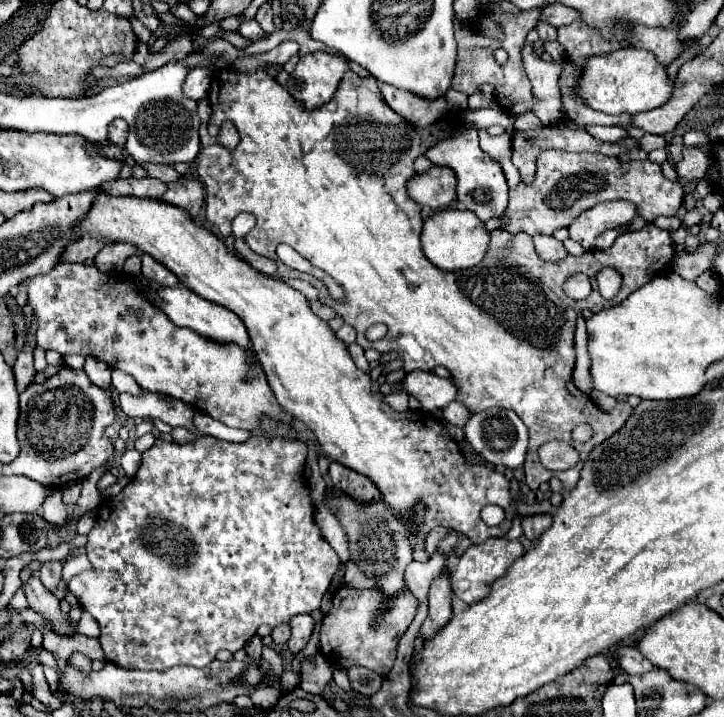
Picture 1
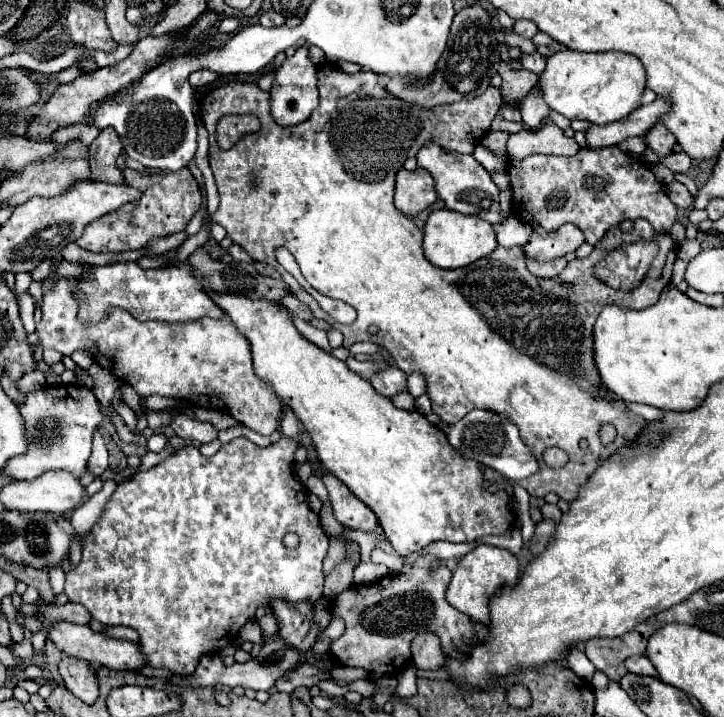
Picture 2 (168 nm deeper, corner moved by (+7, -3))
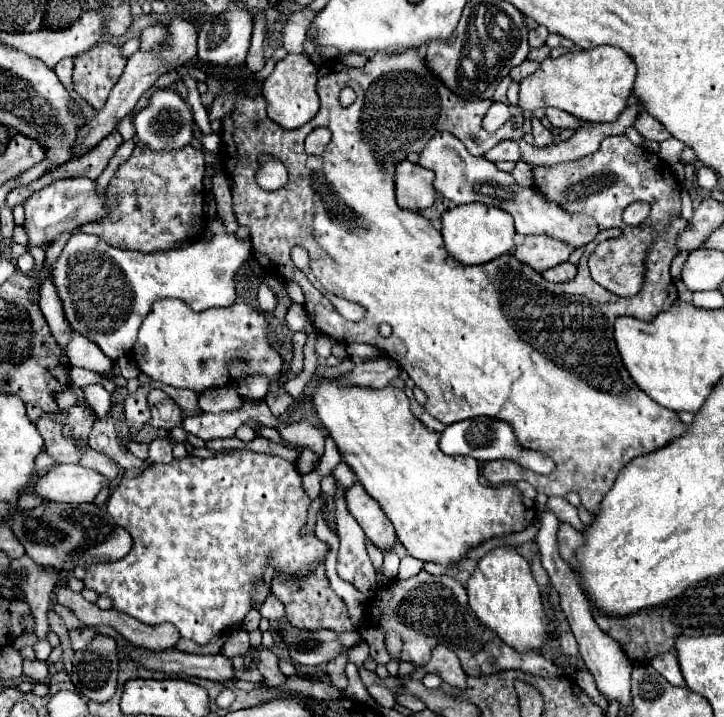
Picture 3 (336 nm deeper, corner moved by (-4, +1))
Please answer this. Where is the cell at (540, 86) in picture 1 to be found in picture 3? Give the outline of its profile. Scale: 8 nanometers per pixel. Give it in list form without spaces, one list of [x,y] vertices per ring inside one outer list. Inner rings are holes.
[[[546,108],[546,118],[550,120],[550,124],[554,128],[560,128],[560,130],[566,130],[566,128],[576,128],[578,126],[578,120],[568,114],[568,112],[562,112],[558,108]]]

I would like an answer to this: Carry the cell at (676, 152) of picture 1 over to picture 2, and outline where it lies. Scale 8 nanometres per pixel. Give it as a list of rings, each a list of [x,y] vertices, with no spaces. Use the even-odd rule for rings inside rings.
[[[661,122],[653,124],[653,128],[645,134],[645,144],[647,144],[653,152],[657,152],[661,158],[665,158],[665,156],[671,154],[675,142],[677,142],[675,136],[673,136]]]

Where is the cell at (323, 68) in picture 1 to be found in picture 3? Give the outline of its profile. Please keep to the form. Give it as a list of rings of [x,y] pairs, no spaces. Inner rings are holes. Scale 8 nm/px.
[[[302,52],[302,54],[288,54],[284,60],[276,62],[274,72],[264,80],[262,94],[268,102],[268,116],[276,120],[284,128],[298,128],[312,120],[320,108],[320,98],[316,92],[318,84],[318,68],[316,64]]]

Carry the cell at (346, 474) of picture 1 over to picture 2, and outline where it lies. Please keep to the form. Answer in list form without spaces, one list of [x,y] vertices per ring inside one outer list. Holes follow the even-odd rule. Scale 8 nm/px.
[[[333,474],[323,476],[323,484],[329,490],[329,500],[333,506],[333,514],[339,522],[345,522],[345,528],[361,530],[361,532],[375,532],[379,522],[369,506],[365,506],[341,480]]]

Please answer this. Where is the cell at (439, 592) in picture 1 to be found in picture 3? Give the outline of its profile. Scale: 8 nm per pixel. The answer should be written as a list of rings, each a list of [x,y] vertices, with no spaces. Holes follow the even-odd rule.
[[[438,644],[434,650],[432,650],[432,658],[430,662],[424,666],[424,668],[418,668],[412,678],[422,678],[424,674],[438,674],[446,684],[450,686],[456,686],[456,688],[464,688],[464,670],[460,666],[460,660],[458,656],[444,644]]]

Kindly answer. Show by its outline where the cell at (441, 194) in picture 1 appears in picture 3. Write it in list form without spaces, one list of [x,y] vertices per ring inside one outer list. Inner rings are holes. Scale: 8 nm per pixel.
[[[402,160],[396,166],[396,200],[400,208],[424,210],[434,204],[436,190],[432,188],[434,172]]]

